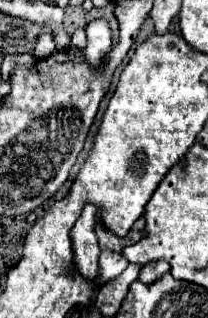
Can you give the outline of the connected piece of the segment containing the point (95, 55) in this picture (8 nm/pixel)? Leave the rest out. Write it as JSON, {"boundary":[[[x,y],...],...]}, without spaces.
{"boundary":[[[94,19],[92,23],[88,23],[86,33],[88,33],[88,47],[84,49],[86,57],[88,57],[88,61],[92,65],[100,65],[102,59],[106,57],[108,49],[112,47],[112,37],[110,37],[108,21]]]}

